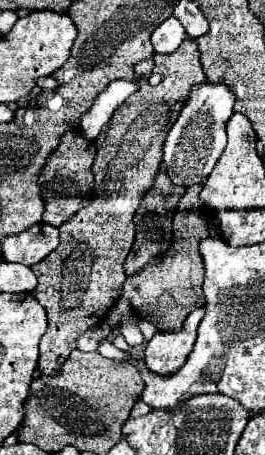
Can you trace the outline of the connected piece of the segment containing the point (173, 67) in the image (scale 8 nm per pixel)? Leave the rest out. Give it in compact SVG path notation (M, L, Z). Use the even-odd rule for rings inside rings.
M185 39L175 53L155 55L153 63L151 75L139 79L137 91L125 99L121 109L113 113L113 121L95 139L97 153L91 173L95 175L97 195L59 227L59 247L31 267L39 279L33 295L49 317L49 327L39 343L39 371L45 375L55 373L61 361L75 349L77 337L85 329L103 323L107 311L117 303L121 283L125 281L123 261L135 237L133 215L143 193L151 189L161 163L163 141L177 119L185 93L191 85L205 81L193 39Z

